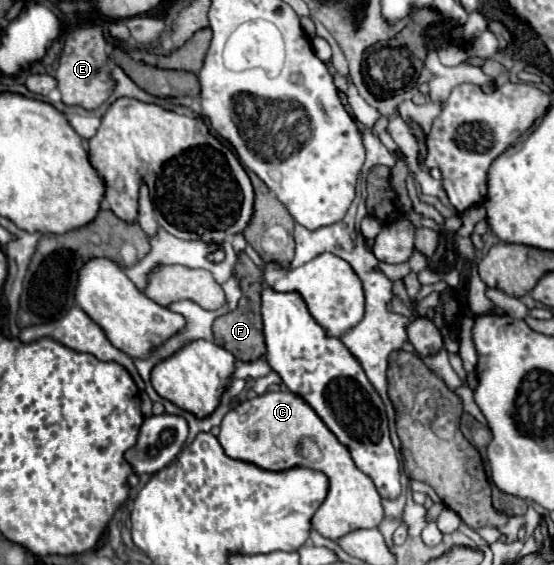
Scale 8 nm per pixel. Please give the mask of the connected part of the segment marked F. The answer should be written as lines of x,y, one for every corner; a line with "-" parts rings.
241,251
237,257
235,277
239,279
239,285
243,289
243,297
241,297
239,307
235,311
229,311
229,313
215,319
213,337
215,337
217,345
227,349
235,357
239,357
243,361
255,361
261,355
265,355
265,339
263,339
263,325
261,325
261,313
259,313
263,277
261,277
261,269
257,269
257,265
247,257
245,251

